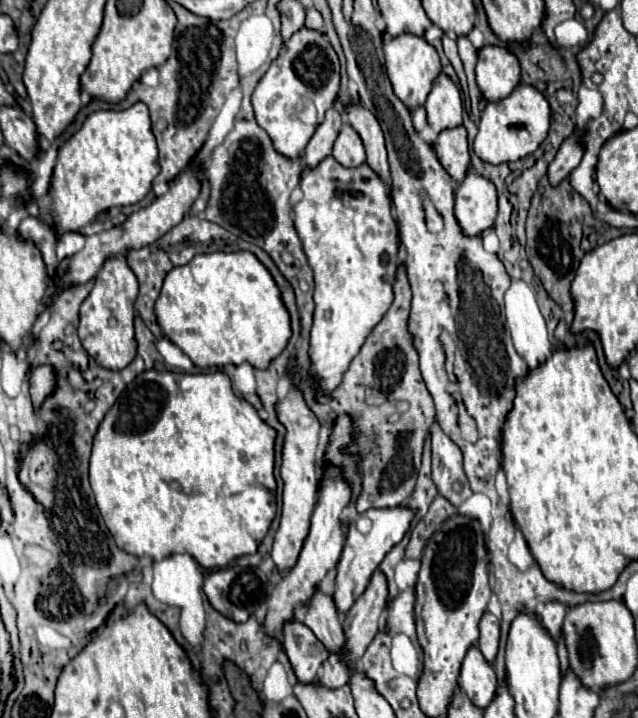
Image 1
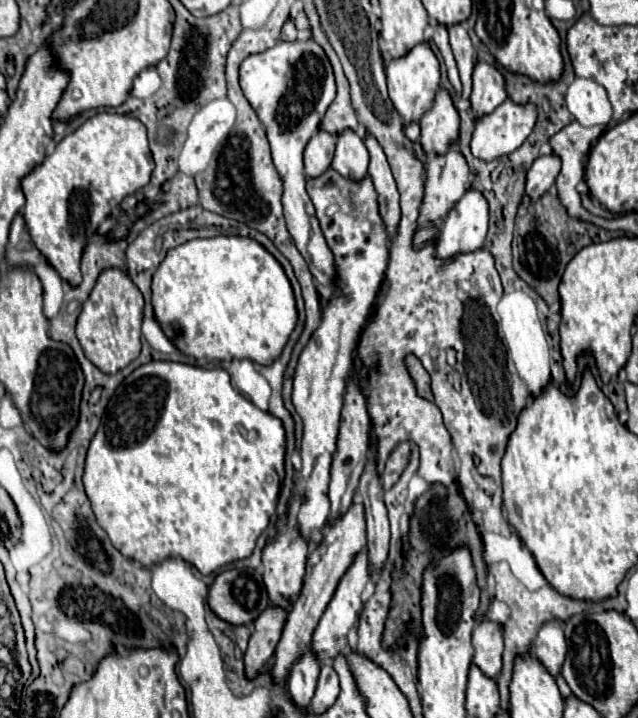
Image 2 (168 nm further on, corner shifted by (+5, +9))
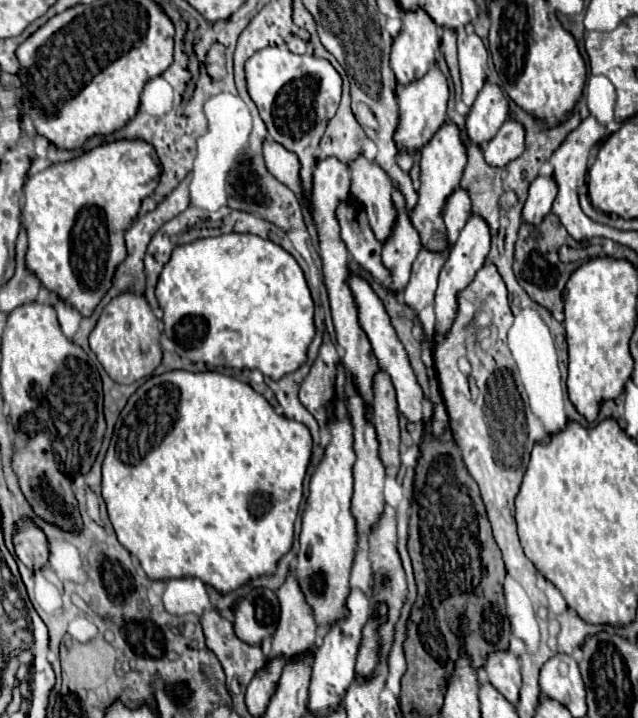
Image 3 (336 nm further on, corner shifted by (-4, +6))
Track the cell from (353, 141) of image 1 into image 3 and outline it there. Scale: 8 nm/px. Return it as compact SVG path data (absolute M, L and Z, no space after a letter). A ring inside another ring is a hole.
M358 155L350 163L350 175L352 175L350 193L364 205L374 233L378 235L380 241L384 241L386 235L390 235L396 219L394 207L390 203L392 191L390 177L378 163L366 159L364 155Z

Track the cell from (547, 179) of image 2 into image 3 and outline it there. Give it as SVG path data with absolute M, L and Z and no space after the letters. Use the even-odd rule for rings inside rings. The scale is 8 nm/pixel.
M538 175L530 183L528 199L526 199L526 205L524 205L524 211L522 211L522 219L526 223L532 223L532 225L542 223L544 215L550 213L550 209L552 209L552 203L556 199L556 193L558 193L556 179L552 175L550 177Z

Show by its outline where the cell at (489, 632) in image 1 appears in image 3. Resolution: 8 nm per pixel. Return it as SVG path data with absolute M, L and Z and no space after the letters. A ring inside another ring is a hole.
M506 649L506 651L490 651L486 655L484 671L488 675L488 681L510 701L518 701L518 691L522 685L520 679L520 661L518 657Z

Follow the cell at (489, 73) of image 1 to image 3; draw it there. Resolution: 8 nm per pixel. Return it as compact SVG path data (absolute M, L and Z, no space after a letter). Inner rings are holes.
M486 81L466 117L468 137L478 145L488 143L508 119L508 111L508 99L502 89L496 83Z

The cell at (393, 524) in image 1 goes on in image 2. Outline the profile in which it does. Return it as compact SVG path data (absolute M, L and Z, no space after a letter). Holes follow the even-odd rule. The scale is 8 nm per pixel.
M361 552L357 554L357 560L351 564L349 572L345 572L345 576L341 578L339 586L337 586L337 592L333 594L333 600L329 602L329 608L325 610L323 618L319 620L319 626L315 628L313 632L313 642L311 642L311 650L315 654L315 658L319 662L323 660L329 660L329 658L337 658L347 646L347 636L349 636L349 630L355 628L357 624L357 614L361 612L363 608L363 600L361 600L361 594L363 594L363 588L365 584L369 582L369 570L367 570L367 552Z

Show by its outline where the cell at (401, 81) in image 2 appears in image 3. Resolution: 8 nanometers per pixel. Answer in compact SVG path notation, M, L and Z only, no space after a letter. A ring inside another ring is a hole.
M432 65L424 77L404 85L404 89L398 91L400 125L394 137L398 147L408 149L410 153L422 149L422 145L426 145L432 139L434 131L438 131L442 123L446 123L446 103L448 103L448 81L438 65Z

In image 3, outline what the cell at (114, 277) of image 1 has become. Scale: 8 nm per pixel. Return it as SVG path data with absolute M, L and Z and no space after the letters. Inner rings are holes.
M124 291L104 307L94 331L90 333L90 349L98 357L100 365L110 375L110 379L128 385L136 379L150 377L160 365L162 349L158 345L158 337L158 319L152 315L146 297Z

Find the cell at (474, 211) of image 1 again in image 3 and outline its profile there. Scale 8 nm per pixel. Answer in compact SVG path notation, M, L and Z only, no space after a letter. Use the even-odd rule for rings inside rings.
M472 213L466 227L460 231L460 237L454 243L448 261L444 263L444 267L440 271L440 281L438 281L438 289L436 289L436 331L438 333L446 333L450 329L450 319L454 319L456 293L462 287L466 287L470 283L470 279L474 277L474 273L484 265L488 251L490 251L490 227L480 215Z

